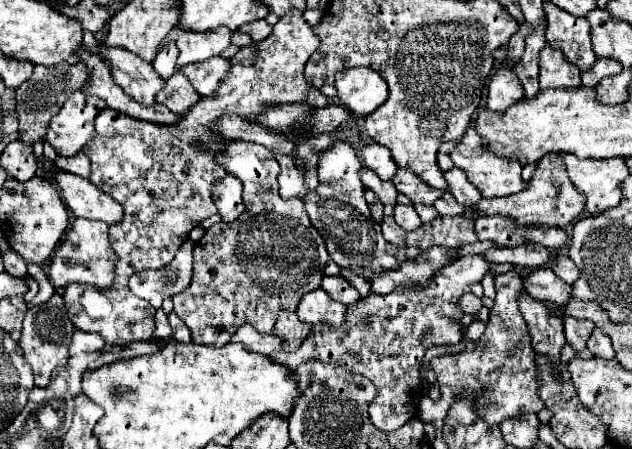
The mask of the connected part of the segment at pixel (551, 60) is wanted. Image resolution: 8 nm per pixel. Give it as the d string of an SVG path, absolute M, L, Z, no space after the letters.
M547 45L539 55L539 85L541 89L579 87L581 73L563 57L563 53L559 53L559 49Z

